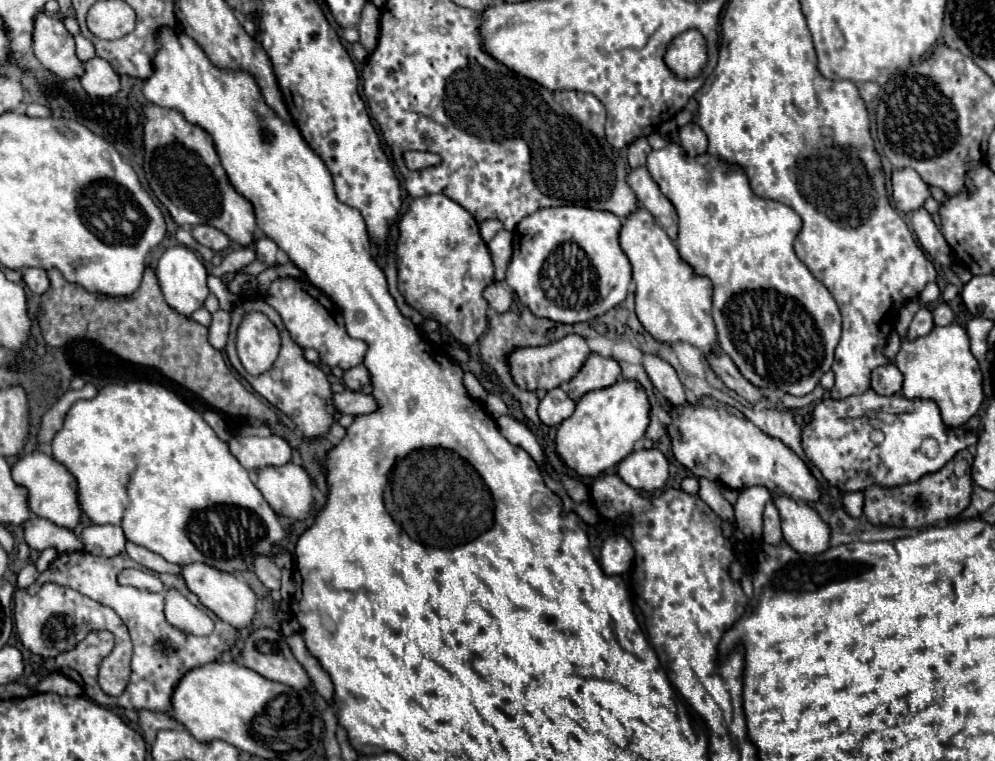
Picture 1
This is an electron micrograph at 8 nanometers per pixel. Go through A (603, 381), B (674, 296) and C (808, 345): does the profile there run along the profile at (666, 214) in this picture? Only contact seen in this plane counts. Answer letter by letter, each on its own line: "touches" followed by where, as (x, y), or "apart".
A: apart
B: touches (658, 223)
C: touches (665, 197)

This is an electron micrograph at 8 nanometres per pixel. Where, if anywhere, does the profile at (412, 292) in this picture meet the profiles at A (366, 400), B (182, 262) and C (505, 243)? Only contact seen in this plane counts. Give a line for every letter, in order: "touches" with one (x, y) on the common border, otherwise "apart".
A: apart
B: apart
C: touches (492, 260)

